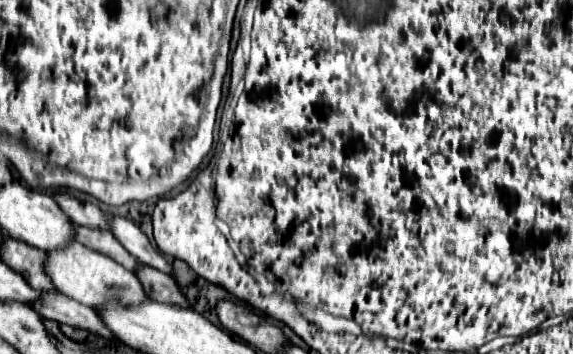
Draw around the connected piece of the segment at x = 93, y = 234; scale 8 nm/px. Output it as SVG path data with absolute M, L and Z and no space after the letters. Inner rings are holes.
M75 225L75 239L83 245L87 245L89 249L93 247L95 251L119 261L125 269L135 269L135 265L139 265L139 261L135 257L131 257L123 245L119 245L113 237L111 231L105 229L91 229L91 227L83 227L83 225Z

